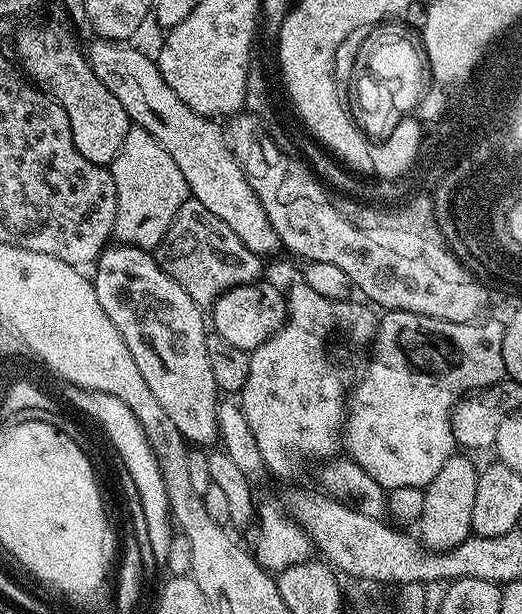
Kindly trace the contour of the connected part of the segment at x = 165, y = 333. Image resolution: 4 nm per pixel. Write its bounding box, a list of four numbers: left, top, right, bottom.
[91,244,219,448]

